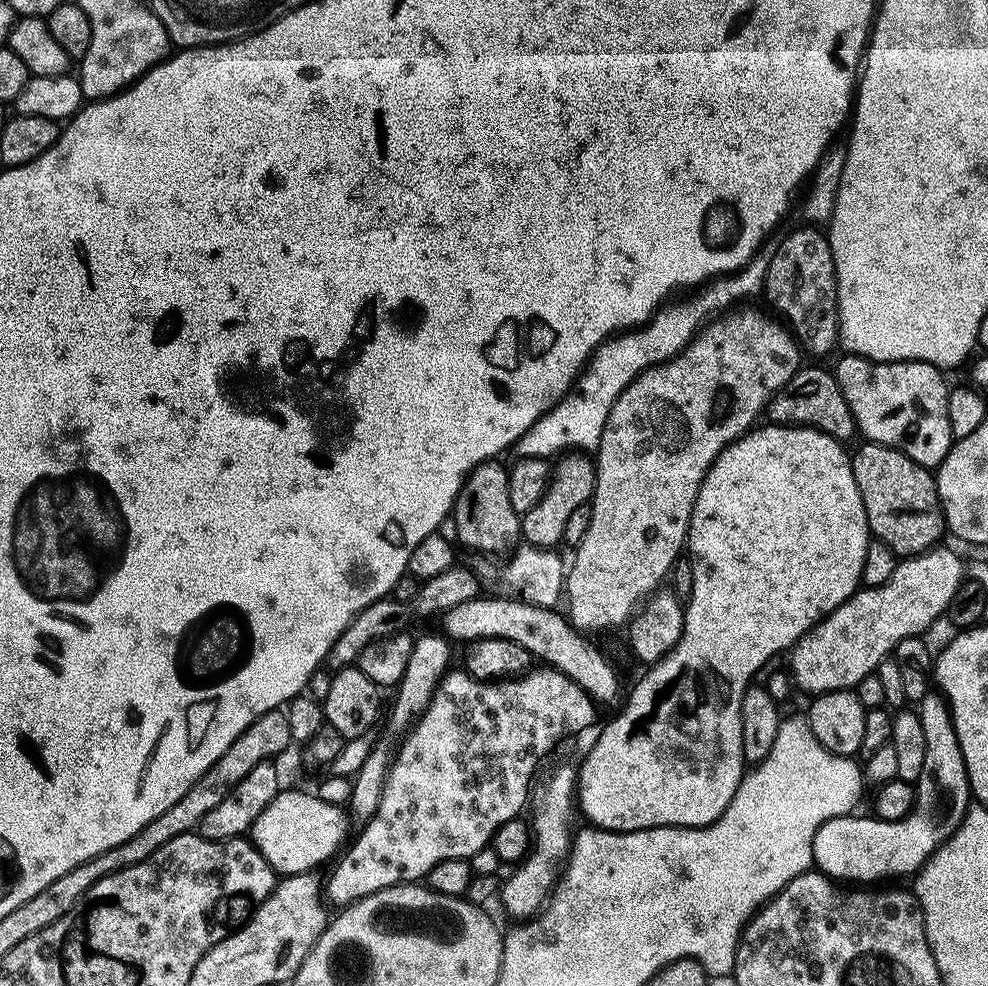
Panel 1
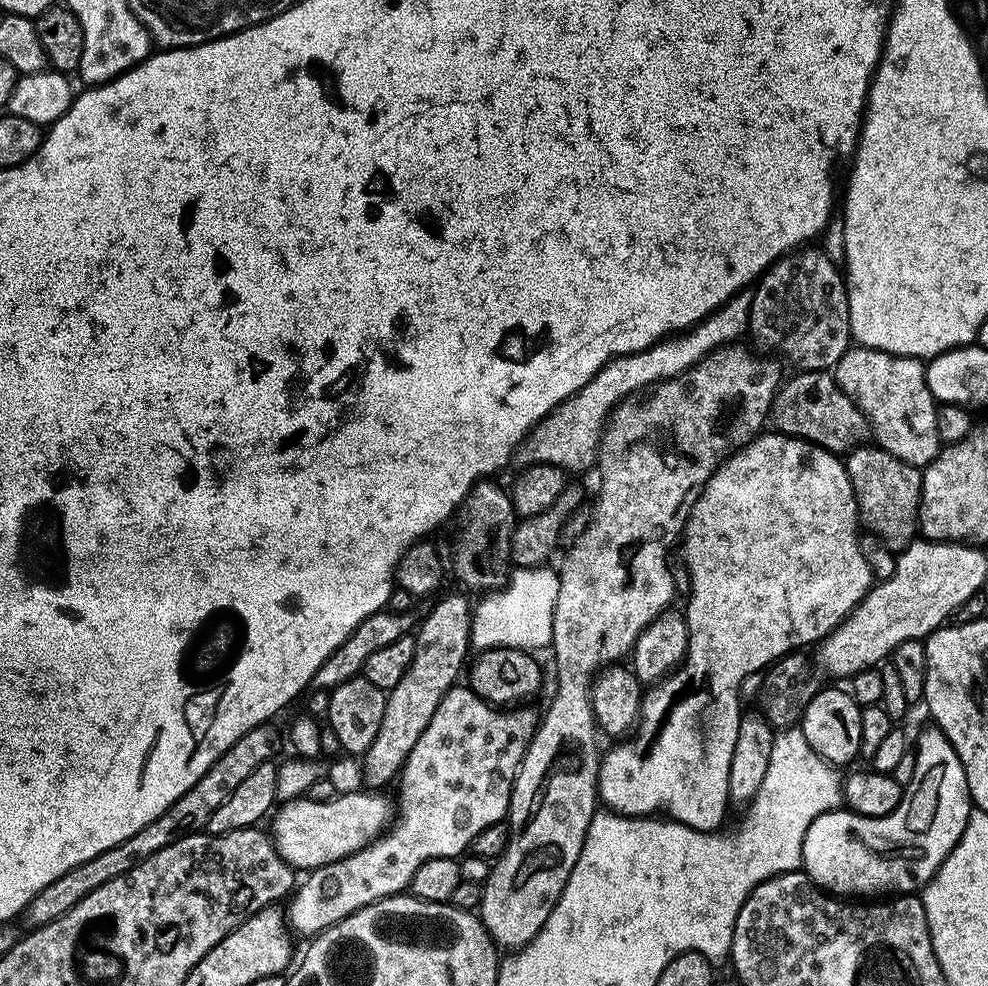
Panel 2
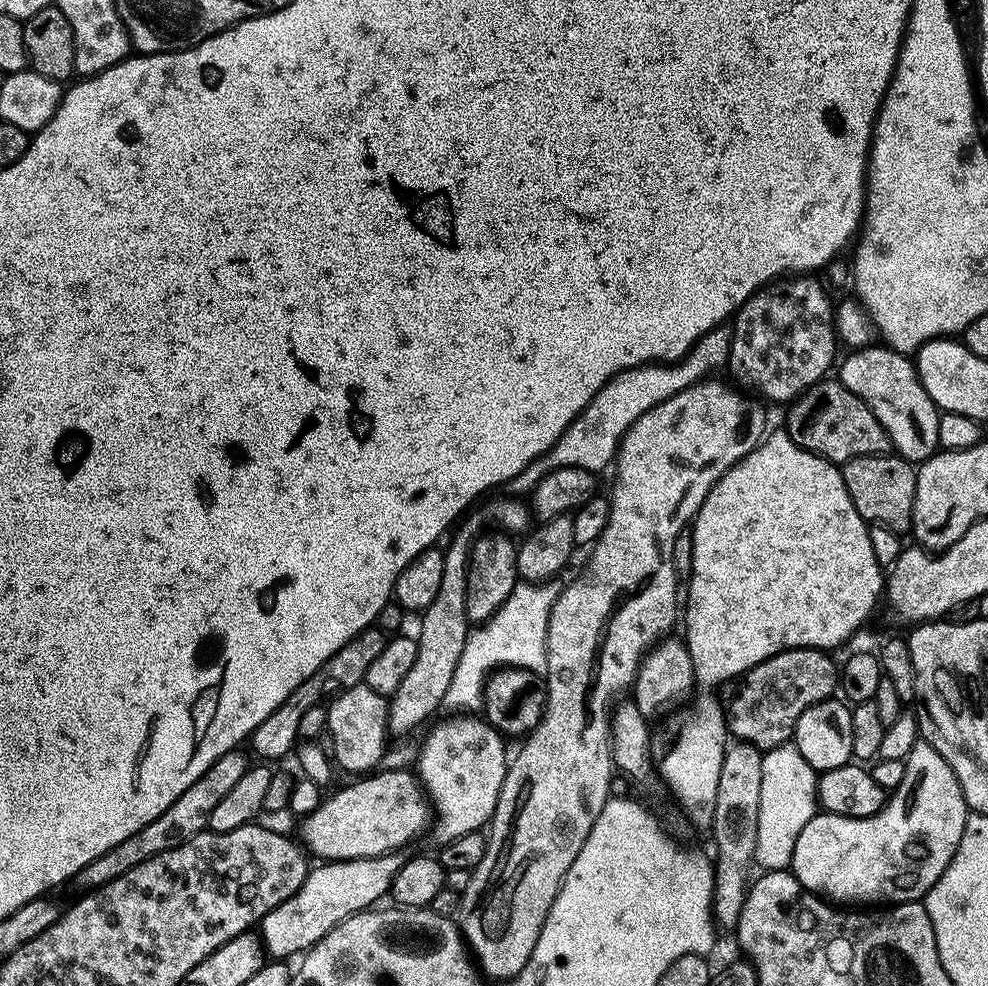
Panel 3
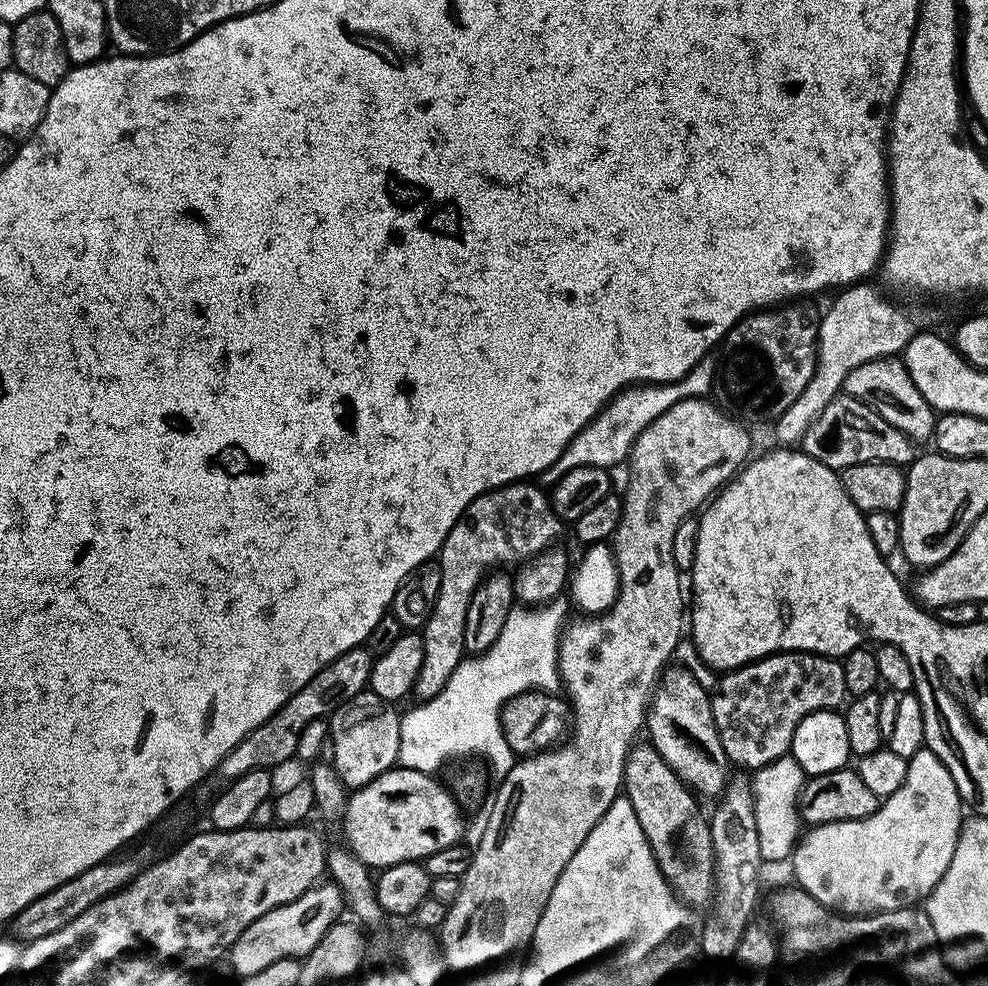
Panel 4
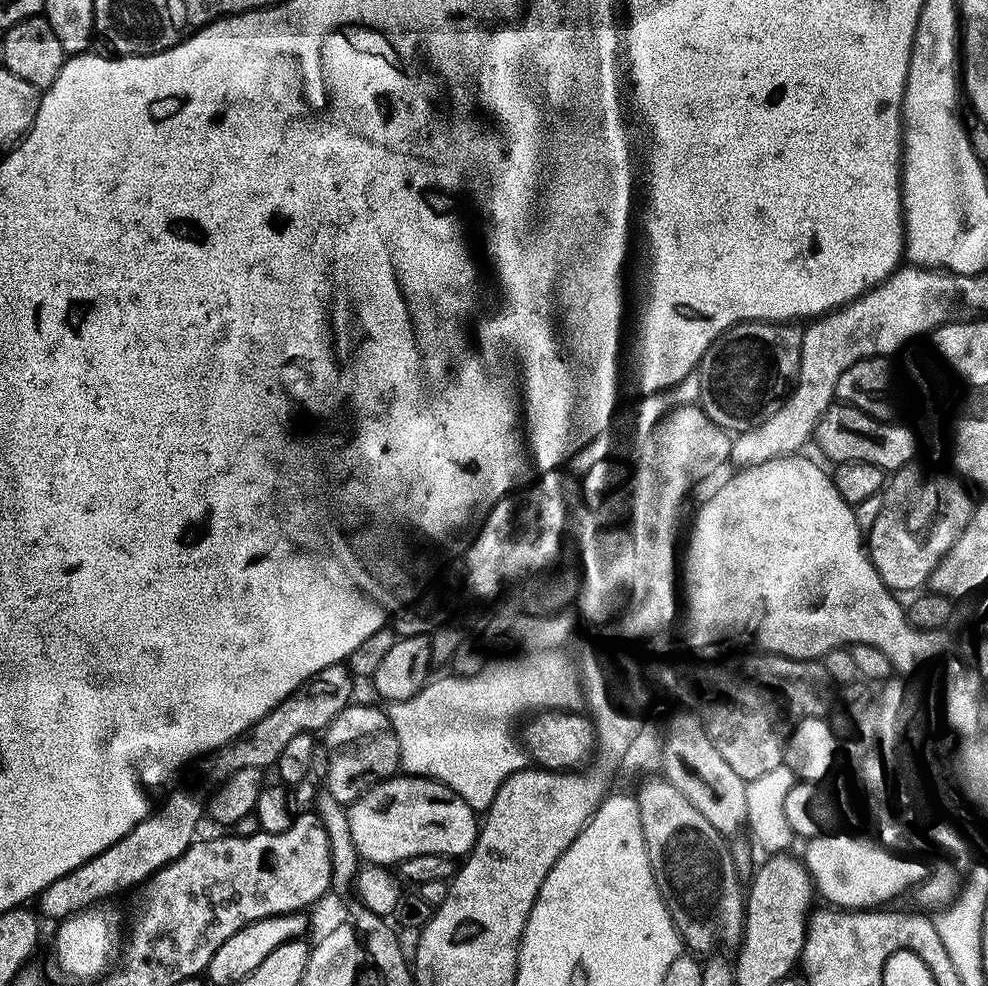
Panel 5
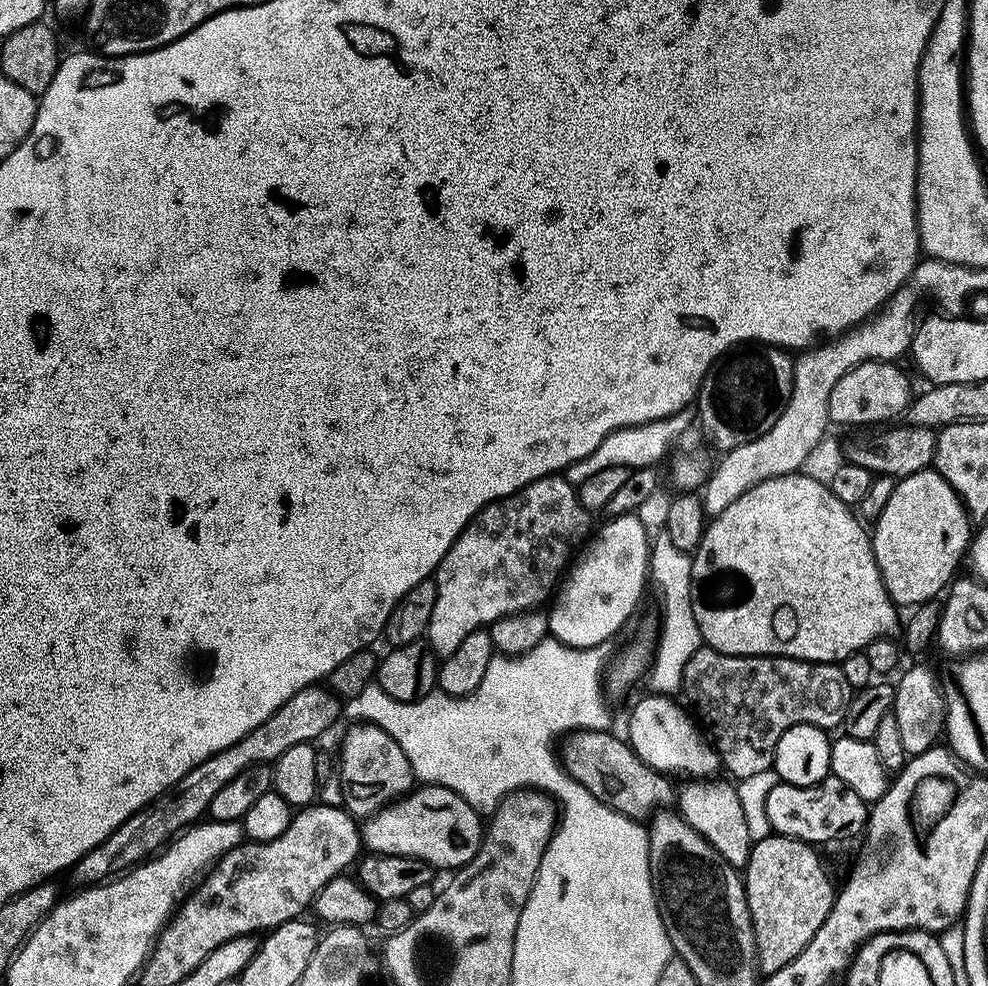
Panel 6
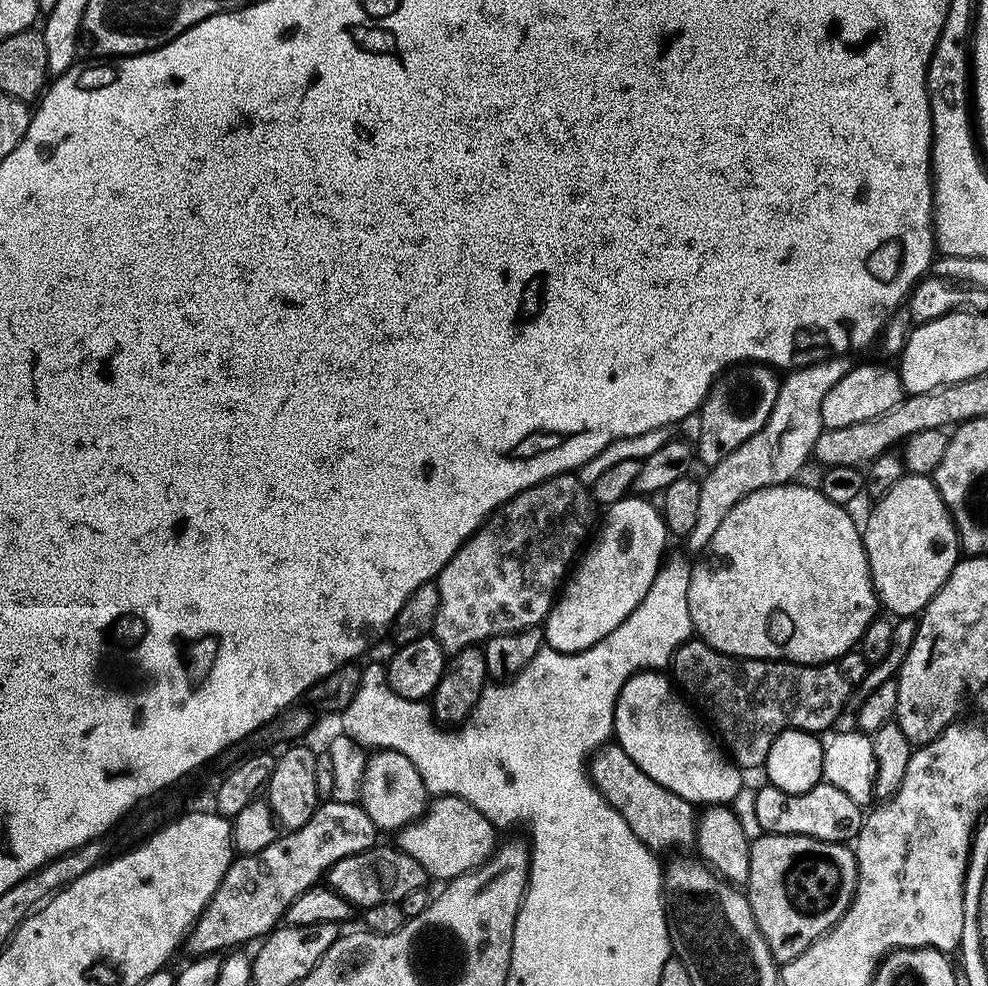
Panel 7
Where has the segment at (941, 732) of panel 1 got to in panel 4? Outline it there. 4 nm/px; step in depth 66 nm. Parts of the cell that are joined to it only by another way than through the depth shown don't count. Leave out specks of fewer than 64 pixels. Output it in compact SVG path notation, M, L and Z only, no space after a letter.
M917 752L908 761L908 773L906 782L902 782L902 790L883 801L873 816L858 822L827 824L803 833L790 857L790 865L796 871L795 883L822 902L822 906L841 914L867 916L923 905L938 882L946 878L950 862L954 862L960 831L966 823L964 812L966 805L960 798L950 770L946 770L933 752Z

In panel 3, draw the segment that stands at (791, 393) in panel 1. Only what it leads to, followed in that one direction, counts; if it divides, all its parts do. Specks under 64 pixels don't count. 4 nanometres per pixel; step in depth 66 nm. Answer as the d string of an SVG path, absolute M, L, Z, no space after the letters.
M825 380L815 385L801 395L789 410L786 434L796 445L834 465L843 466L858 457L889 455L893 449L892 440L878 418L838 380Z

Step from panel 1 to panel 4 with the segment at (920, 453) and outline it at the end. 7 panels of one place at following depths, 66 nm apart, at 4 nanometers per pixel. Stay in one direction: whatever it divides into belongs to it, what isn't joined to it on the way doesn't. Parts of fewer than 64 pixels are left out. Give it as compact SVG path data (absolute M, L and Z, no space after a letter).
M903 359L875 360L866 362L866 366L858 366L858 370L846 378L844 392L876 411L890 426L896 427L913 442L931 441L935 437L938 413L926 402L917 386L914 386L910 370L904 365Z

